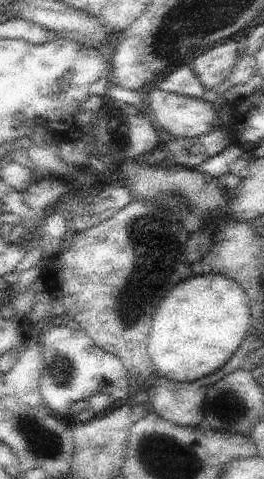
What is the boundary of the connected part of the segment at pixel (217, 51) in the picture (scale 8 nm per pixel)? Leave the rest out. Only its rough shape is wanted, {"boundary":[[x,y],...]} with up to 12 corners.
{"boundary":[[225,40],[191,62],[209,92],[227,80],[241,46]]}

